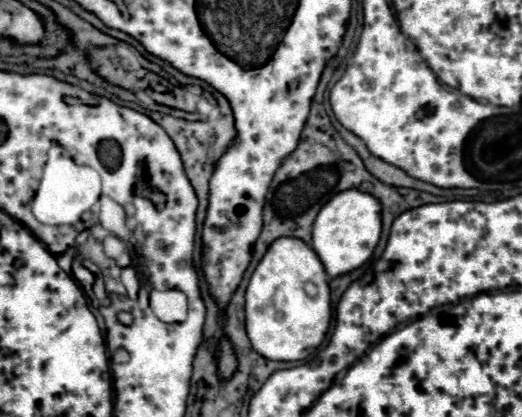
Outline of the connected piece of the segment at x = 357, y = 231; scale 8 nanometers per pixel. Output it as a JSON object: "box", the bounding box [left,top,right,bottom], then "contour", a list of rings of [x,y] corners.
{"box":[312,189,382,277],"contour":[[[358,189],[342,191],[340,195],[334,195],[318,213],[314,227],[312,227],[312,249],[320,257],[328,277],[340,277],[344,273],[350,273],[364,265],[378,241],[382,231],[382,219],[380,219],[380,203]]]}

